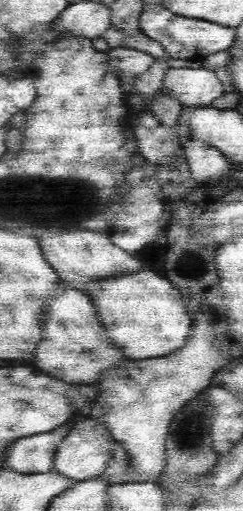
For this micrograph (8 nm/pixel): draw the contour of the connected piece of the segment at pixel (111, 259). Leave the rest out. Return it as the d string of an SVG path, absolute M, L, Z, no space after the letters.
M76 230L76 232L68 232L68 234L56 234L56 236L40 240L40 244L42 244L42 252L44 252L48 264L54 266L60 280L70 290L90 294L92 282L112 280L112 278L122 278L122 276L136 276L140 270L144 270L144 264L138 258L134 258L130 252L114 246L110 242L110 236L98 234L98 232Z

